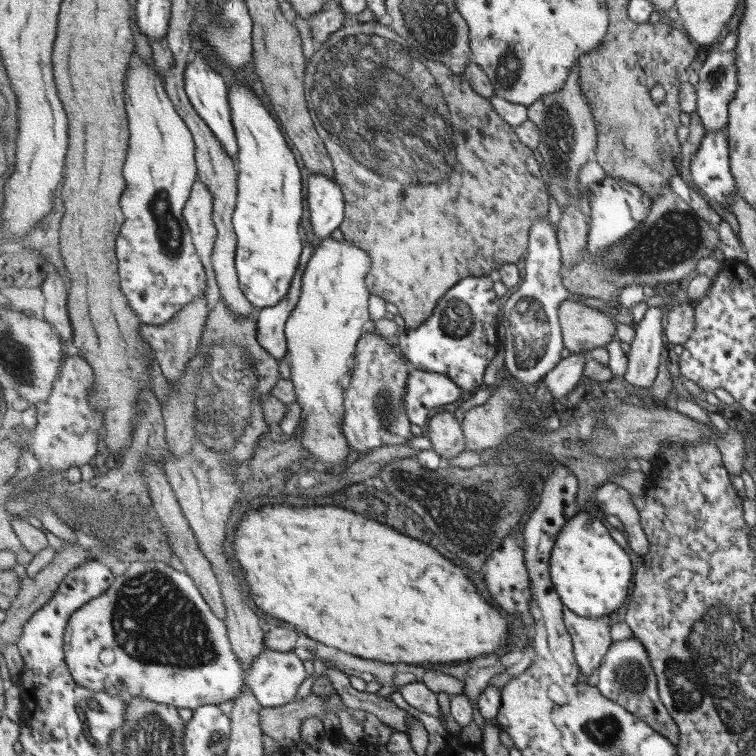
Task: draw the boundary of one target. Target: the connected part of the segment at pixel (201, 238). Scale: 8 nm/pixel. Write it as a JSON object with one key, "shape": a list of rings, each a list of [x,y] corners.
{"shape":[[[198,180],[193,186],[192,195],[184,206],[184,216],[190,227],[197,252],[207,270],[207,312],[211,312],[219,302],[220,291],[213,269],[213,249],[218,237],[214,221],[214,197],[204,181]]]}

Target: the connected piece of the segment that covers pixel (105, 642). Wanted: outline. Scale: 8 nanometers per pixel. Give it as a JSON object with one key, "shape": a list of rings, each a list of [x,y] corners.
{"shape":[[[150,558],[142,561],[134,561],[126,566],[125,573],[116,577],[116,581],[112,584],[112,587],[104,595],[98,596],[96,599],[85,604],[83,608],[80,608],[72,616],[72,620],[69,622],[69,631],[64,638],[64,650],[69,669],[73,674],[73,679],[77,683],[83,685],[83,687],[95,689],[98,692],[107,692],[111,696],[124,696],[126,699],[129,697],[129,702],[134,698],[147,698],[159,704],[175,706],[178,709],[189,708],[193,711],[209,704],[218,705],[228,700],[235,702],[238,697],[241,697],[246,692],[247,688],[253,690],[252,694],[263,707],[279,708],[296,701],[297,692],[299,692],[301,684],[305,682],[307,672],[305,672],[303,660],[294,651],[278,652],[277,650],[264,649],[261,655],[254,660],[252,668],[250,668],[248,673],[241,660],[237,657],[237,654],[233,651],[232,642],[228,636],[228,625],[212,608],[209,608],[208,601],[205,600],[200,588],[197,588],[196,580],[187,571],[181,572],[175,570],[175,568],[165,564],[165,562],[154,561]]]}

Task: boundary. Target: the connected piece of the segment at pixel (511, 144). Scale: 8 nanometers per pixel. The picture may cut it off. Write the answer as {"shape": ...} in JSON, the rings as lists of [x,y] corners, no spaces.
{"shape":[[[359,20],[345,23],[339,31],[321,43],[321,46],[316,47],[308,61],[306,88],[309,110],[315,120],[316,129],[328,147],[336,170],[335,180],[341,186],[344,195],[345,221],[340,227],[343,237],[351,244],[357,244],[357,247],[369,252],[369,256],[373,256],[373,270],[368,276],[368,288],[371,294],[398,307],[399,314],[407,322],[407,329],[415,331],[425,320],[429,320],[437,304],[456,287],[457,283],[461,282],[461,279],[487,277],[491,270],[499,271],[504,264],[518,263],[525,254],[528,254],[533,226],[540,219],[545,219],[551,208],[552,196],[549,195],[548,186],[543,180],[545,171],[542,164],[537,162],[533,149],[523,144],[517,136],[516,127],[505,121],[493,107],[491,100],[477,93],[464,75],[453,72],[443,62],[429,60],[423,56],[391,26],[379,24],[379,21],[375,20],[369,22]]]}

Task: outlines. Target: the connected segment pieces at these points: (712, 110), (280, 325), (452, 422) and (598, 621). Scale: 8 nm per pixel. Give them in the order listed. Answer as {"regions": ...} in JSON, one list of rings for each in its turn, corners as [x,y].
{"regions":[[[[716,48],[707,52],[701,67],[697,68],[697,83],[694,85],[696,96],[696,109],[694,110],[703,125],[704,133],[713,129],[726,129],[728,121],[727,104],[737,90],[737,67],[733,63],[733,49],[727,52]]],[[[303,236],[303,239],[305,248],[301,256],[300,270],[293,279],[289,295],[281,303],[262,308],[257,312],[257,334],[259,334],[260,342],[267,352],[277,360],[287,357],[288,342],[285,327],[287,327],[291,313],[300,302],[303,275],[317,246],[311,246],[307,242],[307,236]]],[[[460,411],[437,412],[430,418],[428,428],[424,431],[431,440],[432,449],[445,460],[465,450],[466,437],[462,430],[461,417]]],[[[566,609],[564,621],[571,634],[576,660],[581,665],[582,674],[588,676],[597,673],[604,663],[607,646],[611,644],[611,617],[584,617],[571,609]]]]}

